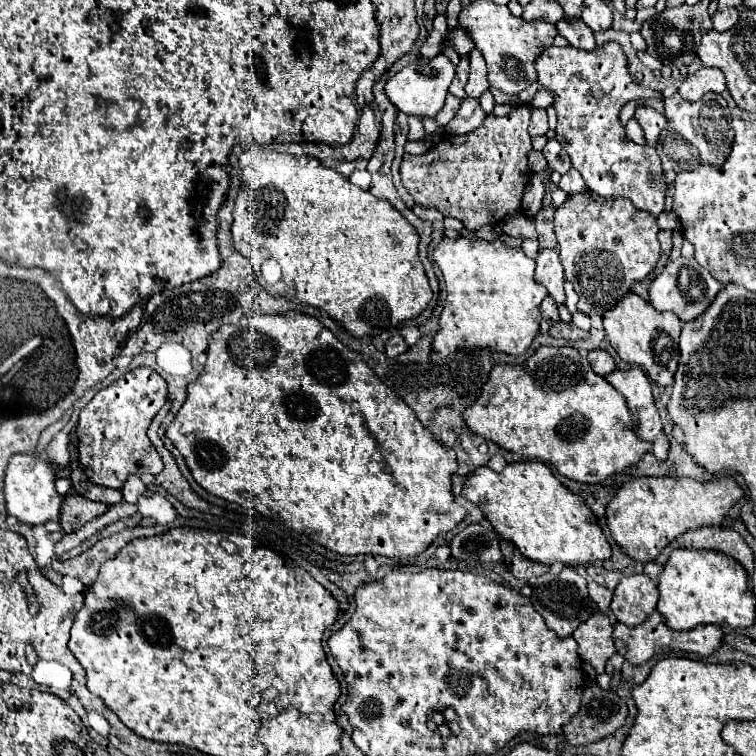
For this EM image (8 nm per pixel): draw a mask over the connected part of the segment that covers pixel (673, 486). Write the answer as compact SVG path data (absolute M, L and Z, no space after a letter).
M633 478L621 484L605 508L607 526L613 540L635 562L651 562L661 550L689 530L719 526L729 508L743 498L743 490L733 478L713 478L697 482L689 478Z

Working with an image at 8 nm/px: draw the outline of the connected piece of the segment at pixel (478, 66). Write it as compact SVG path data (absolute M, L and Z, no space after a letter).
M471 50L469 52L469 60L471 60L471 72L469 72L469 82L465 86L465 92L467 96L471 98L479 98L487 88L489 88L489 82L487 82L487 68L485 68L485 58L479 50Z

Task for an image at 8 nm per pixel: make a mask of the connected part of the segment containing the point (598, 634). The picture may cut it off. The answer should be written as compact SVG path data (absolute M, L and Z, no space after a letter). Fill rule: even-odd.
M593 614L587 622L583 622L575 632L573 638L577 640L577 652L583 660L587 660L597 674L605 672L605 664L615 654L613 646L613 626L605 614Z

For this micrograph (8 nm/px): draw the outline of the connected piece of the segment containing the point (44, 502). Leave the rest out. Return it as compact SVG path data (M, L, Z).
M13 454L5 472L5 508L7 514L17 518L21 524L37 526L49 520L59 520L59 506L63 496L55 490L55 474L49 462L39 460L33 454Z

